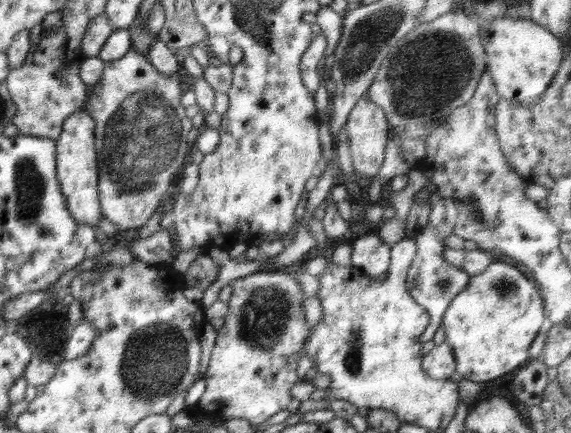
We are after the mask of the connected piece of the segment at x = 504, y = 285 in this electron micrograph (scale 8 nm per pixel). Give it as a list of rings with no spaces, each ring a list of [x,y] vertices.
[[[492,262],[482,273],[470,276],[466,289],[458,293],[442,317],[445,343],[453,349],[456,370],[463,380],[496,380],[529,362],[528,349],[546,318],[537,283],[516,266]]]

